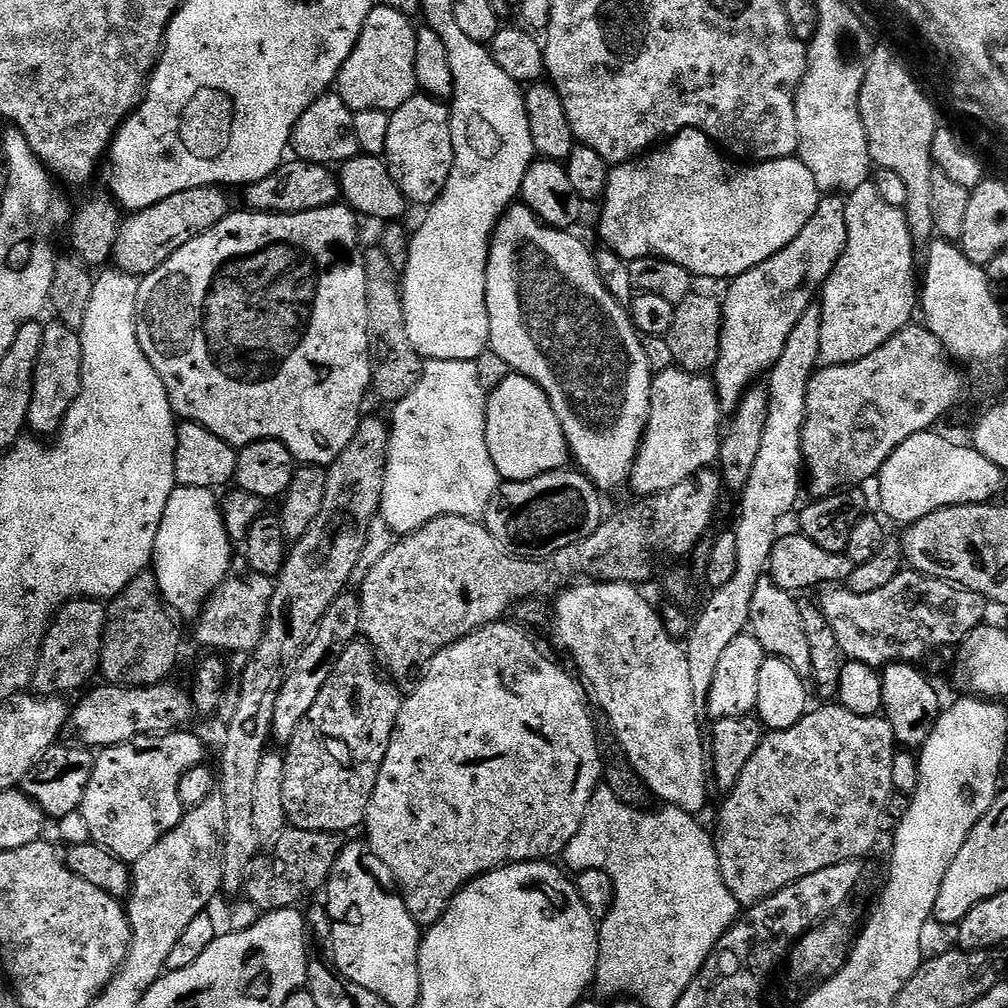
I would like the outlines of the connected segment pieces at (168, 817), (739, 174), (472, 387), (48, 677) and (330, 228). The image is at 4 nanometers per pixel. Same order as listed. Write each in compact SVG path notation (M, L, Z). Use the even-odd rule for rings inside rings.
M177 730L153 736L136 736L124 744L115 744L103 749L93 759L90 782L86 786L86 794L82 794L80 814L85 819L89 831L88 840L102 846L110 854L114 854L125 864L135 864L150 846L158 846L158 842L184 817L185 809L178 802L178 782L182 782L182 774L186 770L205 763L204 744L192 730Z
M687 128L672 137L659 150L649 151L627 164L615 165L608 173L608 185L602 197L604 209L600 212L600 236L604 239L603 243L611 252L618 253L621 258L629 262L647 256L661 256L663 260L678 262L678 266L692 273L693 277L705 276L708 280L724 280L723 282L731 281L735 277L746 274L746 270L766 262L766 258L778 254L778 250L782 250L790 242L794 242L798 234L802 234L806 222L810 222L810 218L814 218L814 210L818 210L822 199L821 190L814 182L814 174L810 174L810 170L806 170L806 166L798 158L752 162L747 166L741 166L739 163L731 164L731 162L736 163L729 159L705 132L700 132L697 128Z
M429 360L421 367L420 380L406 394L406 398L395 401L396 413L390 419L390 431L388 434L388 461L386 462L386 478L380 495L379 519L384 520L389 531L397 537L409 536L410 533L418 531L426 522L443 516L471 516L473 518L483 517L484 512L490 506L490 498L500 488L502 483L498 470L490 458L490 450L486 446L486 410L488 409L488 398L486 391L478 382L478 366L470 360Z
M81 598L62 605L52 617L48 631L44 634L44 641L40 643L40 653L30 685L31 691L43 697L61 698L67 697L67 692L79 693L89 683L87 680L92 675L97 675L100 651L104 645L104 628L107 624L108 613L105 605L99 600Z
M340 202L331 204L328 208L299 212L289 216L277 216L270 212L236 210L222 222L218 222L218 226L214 226L208 232L203 232L198 238L186 242L186 246L182 246L170 258L166 258L166 262L162 262L162 266L158 266L158 270L154 270L140 280L138 302L136 303L138 342L150 362L150 366L154 366L154 370L158 370L158 378L162 378L162 386L166 386L166 394L168 401L172 403L172 411L181 421L201 424L203 428L218 434L218 438L222 438L233 446L243 446L255 440L277 440L282 442L286 446L286 450L290 450L294 459L304 466L330 465L336 461L338 454L342 454L342 450L346 450L346 446L350 446L350 438L354 438L362 419L360 407L364 404L364 395L369 395L372 386L372 353L368 347L368 311L366 310L366 282L368 279L364 269L364 256L356 249L356 220L358 221L357 213Z

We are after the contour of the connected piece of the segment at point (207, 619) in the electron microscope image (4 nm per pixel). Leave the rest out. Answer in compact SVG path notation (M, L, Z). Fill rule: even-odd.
M249 571L247 575L241 580L235 578L223 580L204 601L204 607L194 620L196 640L202 647L212 648L208 650L215 650L220 654L225 654L224 652L251 654L262 640L276 581L271 576L263 576L253 571Z

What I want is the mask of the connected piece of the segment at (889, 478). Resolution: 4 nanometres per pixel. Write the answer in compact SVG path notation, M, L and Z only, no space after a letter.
M929 430L911 435L877 472L879 511L887 521L907 526L951 505L984 504L997 497L1005 471L970 444L956 444L938 433Z

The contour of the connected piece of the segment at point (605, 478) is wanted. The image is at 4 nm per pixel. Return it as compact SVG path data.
M523 202L513 204L505 212L502 219L496 223L496 230L492 234L492 249L488 252L488 273L486 274L486 310L488 311L488 325L490 326L488 342L494 354L498 354L498 357L506 362L508 369L513 373L530 378L548 395L550 406L564 431L564 437L568 443L568 450L575 467L583 472L600 489L601 493L608 494L615 488L625 487L628 484L628 475L632 473L632 463L637 450L640 448L640 440L644 437L644 427L648 421L654 374L646 362L644 341L636 327L632 325L631 315L626 311L625 305L618 303L606 290L604 279L601 278L596 269L593 249L588 249L575 236L576 234L572 230L552 228L549 224L544 224Z

